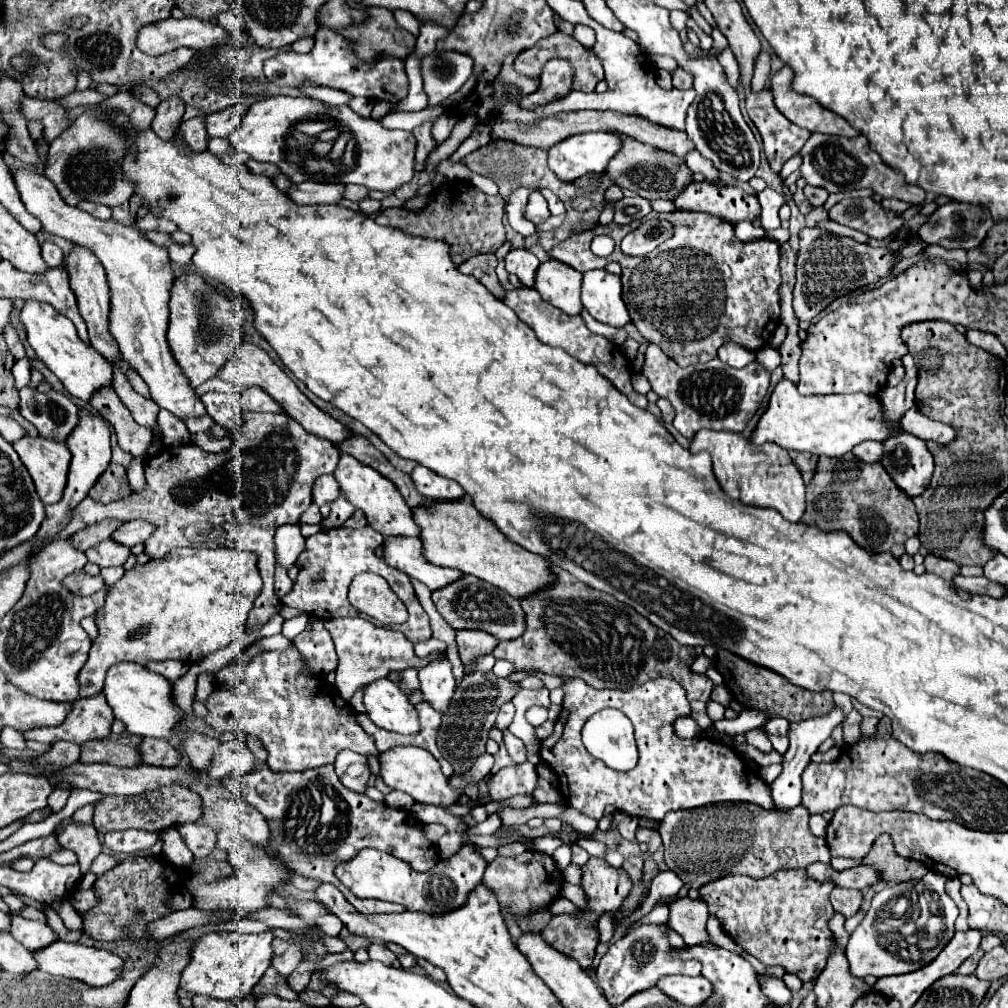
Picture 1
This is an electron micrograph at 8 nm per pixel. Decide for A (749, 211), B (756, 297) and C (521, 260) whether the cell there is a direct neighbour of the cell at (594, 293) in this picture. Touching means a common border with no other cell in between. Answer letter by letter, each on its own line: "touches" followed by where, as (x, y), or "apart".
A: apart
B: touches (623, 300)
C: apart

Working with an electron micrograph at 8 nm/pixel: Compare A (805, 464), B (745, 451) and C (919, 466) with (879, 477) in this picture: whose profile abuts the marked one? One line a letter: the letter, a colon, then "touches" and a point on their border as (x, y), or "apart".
A: touches (814, 471)
B: touches (805, 502)
C: touches (894, 482)

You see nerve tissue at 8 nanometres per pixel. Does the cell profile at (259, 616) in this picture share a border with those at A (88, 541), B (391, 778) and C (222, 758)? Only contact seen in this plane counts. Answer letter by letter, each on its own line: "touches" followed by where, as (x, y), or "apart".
A: touches (98, 522)
B: apart
C: apart

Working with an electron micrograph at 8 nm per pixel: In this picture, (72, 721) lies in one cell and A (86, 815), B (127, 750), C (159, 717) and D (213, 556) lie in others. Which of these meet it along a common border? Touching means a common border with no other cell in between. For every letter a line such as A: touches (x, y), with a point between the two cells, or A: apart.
A: apart
B: touches (95, 739)
C: touches (108, 704)
D: touches (90, 696)

